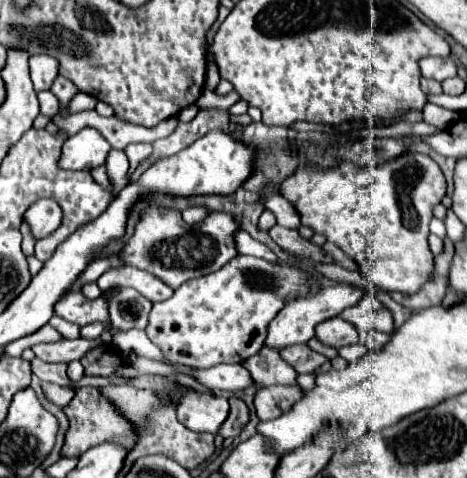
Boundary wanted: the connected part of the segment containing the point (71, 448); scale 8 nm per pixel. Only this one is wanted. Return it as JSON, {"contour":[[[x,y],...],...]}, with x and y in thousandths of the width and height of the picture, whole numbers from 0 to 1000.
{"contour":[[[167,812],[163,828],[137,854],[137,862],[150,874],[150,900],[141,908],[133,954],[171,954],[188,937],[201,937],[227,921],[257,925],[270,937],[287,937],[287,929],[296,925],[287,887],[278,887],[261,870],[261,862],[253,862],[253,854],[244,854],[244,845],[236,845],[236,837],[227,837],[227,828],[218,828],[218,820],[210,812]]]}

